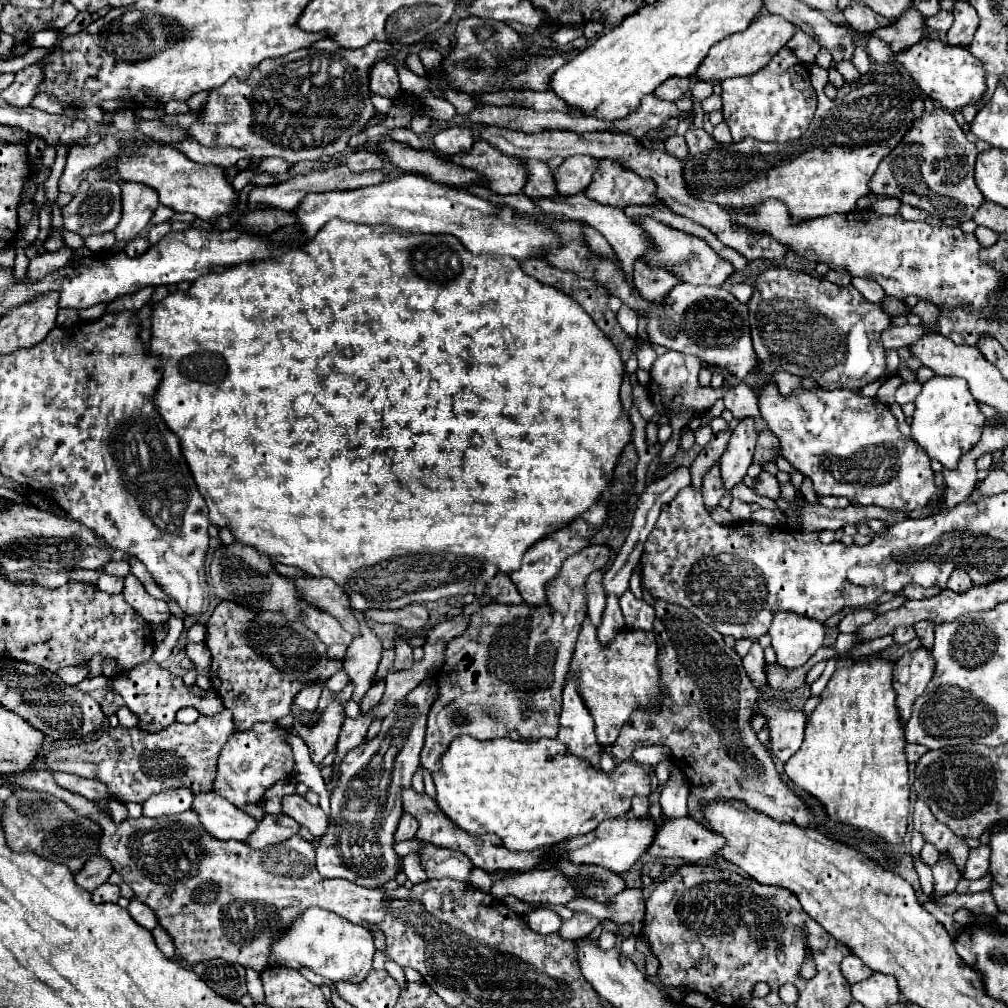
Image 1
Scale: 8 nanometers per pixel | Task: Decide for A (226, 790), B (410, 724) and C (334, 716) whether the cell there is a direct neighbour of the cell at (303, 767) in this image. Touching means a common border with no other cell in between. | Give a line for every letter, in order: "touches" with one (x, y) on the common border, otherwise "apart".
A: touches (292, 754)
B: touches (330, 804)
C: touches (306, 745)

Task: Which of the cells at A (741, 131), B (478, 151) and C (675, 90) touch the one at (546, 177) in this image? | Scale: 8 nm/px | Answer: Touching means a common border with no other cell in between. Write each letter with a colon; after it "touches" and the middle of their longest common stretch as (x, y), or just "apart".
A: apart
B: touches (528, 175)
C: apart

